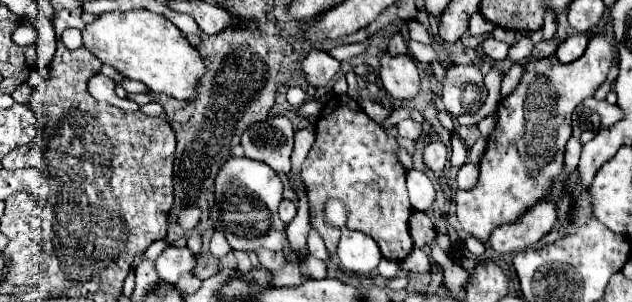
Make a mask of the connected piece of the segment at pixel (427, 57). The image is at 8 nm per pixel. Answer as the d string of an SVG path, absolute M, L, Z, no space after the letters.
M410 39L408 42L408 48L418 62L431 63L433 61L437 61L442 63L442 60L437 55L434 48L430 45L424 45L420 42Z

